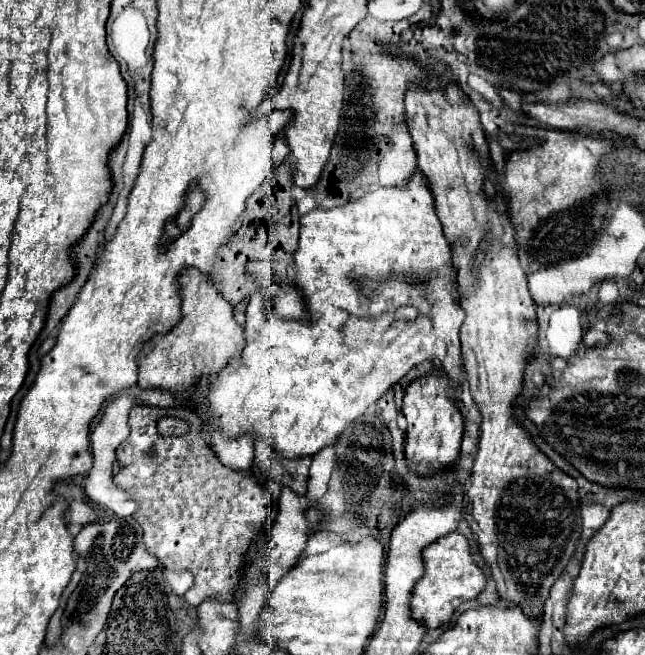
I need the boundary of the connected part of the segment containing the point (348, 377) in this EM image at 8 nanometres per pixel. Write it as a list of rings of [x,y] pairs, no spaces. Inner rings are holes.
[[[419,171],[413,173],[407,187],[381,187],[347,205],[315,209],[301,215],[299,223],[297,275],[293,283],[307,297],[309,323],[265,317],[263,299],[259,293],[253,293],[243,325],[245,349],[239,359],[231,359],[219,373],[207,395],[217,429],[225,439],[237,439],[241,435],[261,437],[285,459],[313,457],[337,441],[355,419],[373,407],[417,363],[431,361],[441,365],[459,387],[465,381],[459,341],[463,309],[459,309],[451,293],[455,279],[451,249],[435,213],[429,185]],[[357,279],[363,279],[361,287]]]

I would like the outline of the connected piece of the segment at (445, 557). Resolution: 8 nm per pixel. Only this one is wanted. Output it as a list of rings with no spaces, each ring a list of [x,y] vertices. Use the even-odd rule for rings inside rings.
[[[449,533],[437,539],[435,543],[423,549],[421,559],[425,565],[425,573],[411,591],[409,611],[413,621],[419,621],[427,629],[437,629],[451,619],[453,611],[461,603],[475,599],[485,589],[485,575],[473,563],[469,553],[469,543],[461,533]]]

